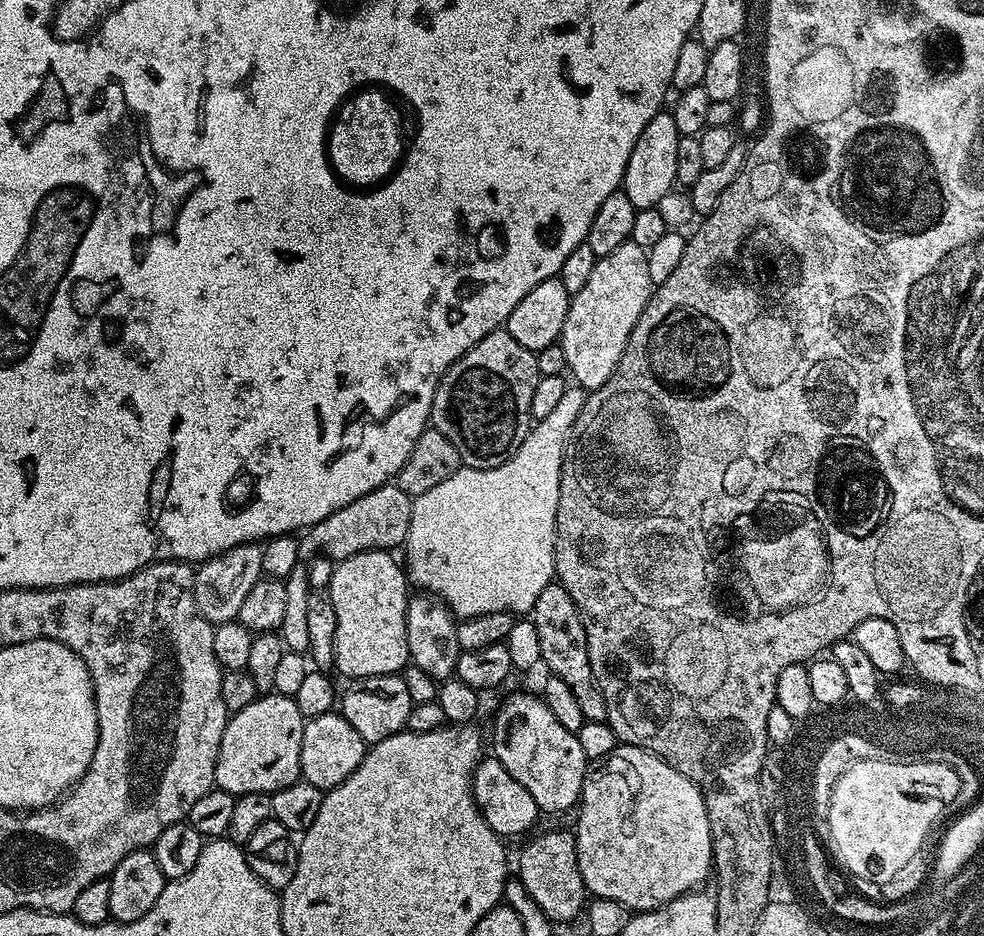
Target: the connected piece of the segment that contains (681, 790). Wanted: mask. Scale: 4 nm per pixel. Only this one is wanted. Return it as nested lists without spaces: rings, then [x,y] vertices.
[[[620,744],[613,752],[606,754],[606,758],[595,761],[584,774],[584,785],[580,791],[578,805],[579,812],[580,817],[576,820],[576,828],[574,827],[576,849],[578,850],[578,870],[582,874],[585,889],[597,900],[618,902],[632,914],[649,912],[664,904],[669,904],[674,898],[685,896],[687,892],[699,889],[703,885],[700,883],[707,876],[709,879],[710,873],[713,871],[714,845],[710,834],[710,818],[706,814],[706,802],[702,798],[698,786],[694,786],[694,782],[690,782],[690,778],[686,778],[686,774],[678,774],[678,770],[674,770],[674,766],[670,766],[665,760],[655,756],[653,752],[647,752],[645,748],[635,748],[632,744]]]

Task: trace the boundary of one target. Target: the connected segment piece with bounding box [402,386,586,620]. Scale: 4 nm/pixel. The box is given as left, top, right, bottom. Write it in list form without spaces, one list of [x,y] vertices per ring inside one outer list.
[[[570,386],[562,394],[558,407],[547,418],[529,427],[528,437],[510,459],[497,468],[469,468],[461,466],[446,482],[415,497],[410,510],[410,530],[402,545],[406,575],[417,589],[439,596],[452,611],[453,617],[469,620],[482,614],[531,613],[538,594],[553,583],[556,571],[556,511],[560,471],[564,465],[564,451],[572,435],[574,422],[582,414],[585,389]]]

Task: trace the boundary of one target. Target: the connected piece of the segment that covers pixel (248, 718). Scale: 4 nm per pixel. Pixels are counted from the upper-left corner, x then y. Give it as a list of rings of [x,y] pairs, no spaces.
[[[279,694],[257,695],[246,710],[231,713],[222,734],[222,746],[218,746],[215,787],[233,794],[271,794],[301,779],[300,755],[305,719],[293,697]]]

